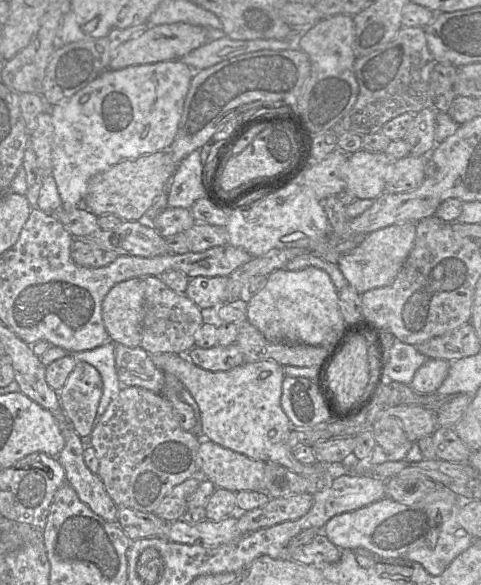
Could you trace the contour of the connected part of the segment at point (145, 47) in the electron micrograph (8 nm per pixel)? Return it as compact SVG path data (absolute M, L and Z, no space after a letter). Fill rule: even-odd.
M182 22L149 26L117 49L108 69L120 70L134 65L179 60L191 51L207 43L215 35L214 32L211 32L207 28Z

